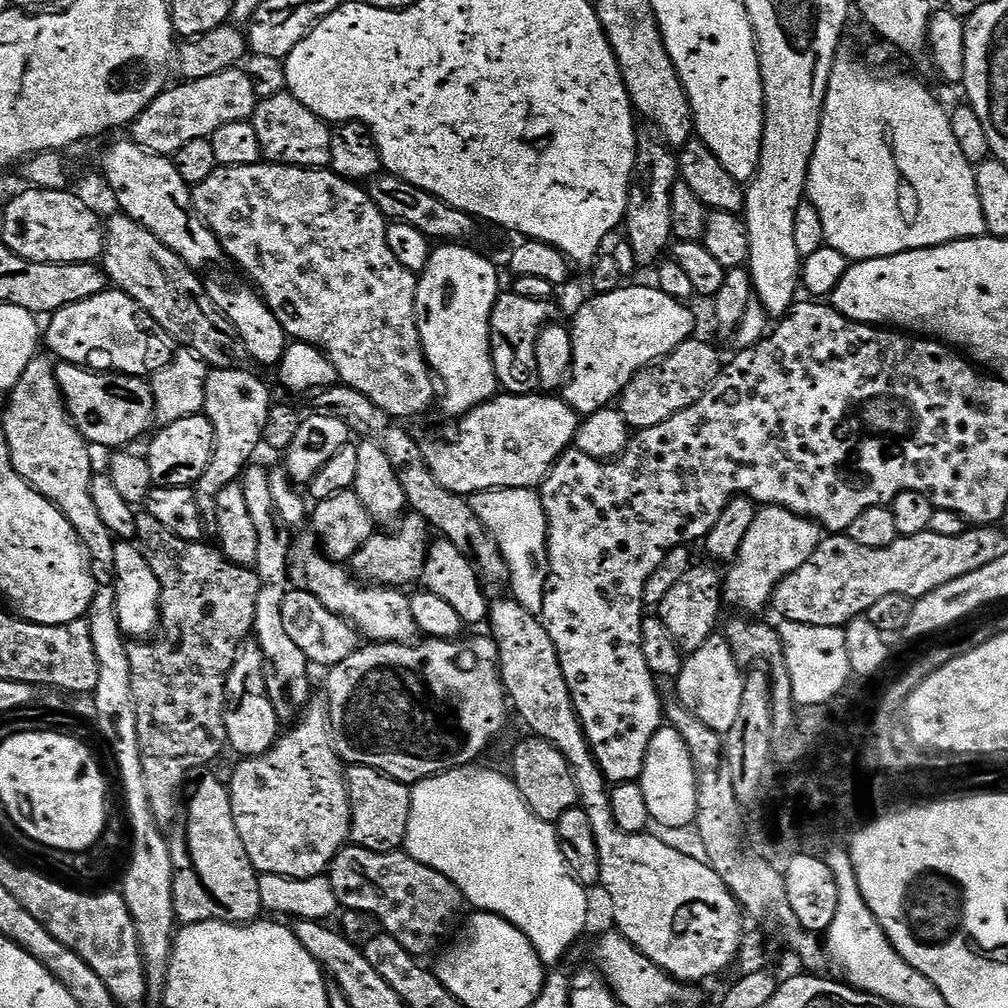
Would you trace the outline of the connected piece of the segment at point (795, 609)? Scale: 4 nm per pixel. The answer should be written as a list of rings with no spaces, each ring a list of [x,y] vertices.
[[[972,526],[957,536],[934,534],[931,530],[913,536],[902,536],[885,548],[858,546],[847,534],[832,534],[821,539],[818,550],[782,580],[772,596],[771,607],[776,608],[781,621],[789,620],[806,626],[830,626],[844,628],[850,621],[863,617],[874,606],[874,602],[886,598],[886,594],[902,594],[919,598],[938,590],[954,578],[962,578],[990,562],[994,562],[1005,551],[1004,536],[996,526]]]

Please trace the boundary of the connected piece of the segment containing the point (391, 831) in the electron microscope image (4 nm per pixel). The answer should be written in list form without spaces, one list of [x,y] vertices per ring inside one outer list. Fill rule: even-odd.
[[[361,764],[349,767],[346,772],[348,801],[352,807],[350,840],[355,847],[375,852],[394,852],[404,848],[404,839],[410,822],[412,789],[401,780],[395,780],[373,768]]]

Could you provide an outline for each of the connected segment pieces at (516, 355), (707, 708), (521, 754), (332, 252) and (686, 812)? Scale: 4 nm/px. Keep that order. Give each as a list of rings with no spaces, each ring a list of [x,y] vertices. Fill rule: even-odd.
[[[515,290],[505,291],[497,296],[490,318],[490,342],[496,383],[505,393],[530,396],[537,391],[540,379],[534,358],[534,346],[540,337],[540,331],[553,319],[552,306],[547,300],[522,298]]]
[[[714,634],[698,646],[698,650],[687,653],[682,670],[674,679],[678,703],[704,722],[710,730],[727,734],[730,726],[738,718],[738,709],[742,702],[745,673],[734,660],[730,646],[723,635]]]
[[[525,735],[525,740],[516,744],[512,752],[512,769],[510,775],[513,782],[518,786],[526,806],[539,820],[555,822],[566,814],[566,810],[577,807],[580,803],[578,798],[578,786],[574,784],[574,774],[562,758],[562,754],[550,742],[546,742],[540,736]]]
[[[267,162],[250,166],[226,166],[225,168],[217,166],[214,174],[210,174],[210,178],[206,178],[206,182],[192,188],[192,207],[203,218],[209,230],[218,238],[225,257],[229,261],[232,259],[253,280],[251,283],[258,289],[259,295],[274,314],[274,318],[278,318],[278,322],[282,322],[285,334],[293,341],[321,348],[330,358],[339,383],[343,387],[358,390],[358,394],[366,394],[366,398],[370,398],[370,402],[374,402],[374,406],[386,410],[386,414],[397,418],[420,416],[431,404],[433,407],[437,403],[438,384],[433,377],[432,369],[428,367],[428,359],[424,357],[416,325],[417,273],[406,270],[406,266],[402,266],[402,262],[398,262],[398,258],[394,258],[390,246],[386,246],[386,230],[389,221],[380,213],[378,206],[374,206],[367,191],[359,183],[343,180],[342,177],[335,176],[331,170],[322,168],[295,168],[285,164],[269,164]]]
[[[662,726],[656,731],[654,738],[650,738],[650,750],[646,750],[646,762],[642,766],[638,783],[646,798],[646,810],[650,810],[653,825],[689,829],[695,825],[696,812],[699,809],[699,778],[690,747],[674,727]]]

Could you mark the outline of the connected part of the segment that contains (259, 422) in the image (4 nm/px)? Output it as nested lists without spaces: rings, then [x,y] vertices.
[[[237,366],[234,368],[213,368],[209,371],[208,377],[206,378],[206,398],[204,399],[204,410],[203,415],[208,417],[210,426],[214,426],[214,450],[212,451],[212,457],[210,458],[210,466],[206,466],[206,470],[202,470],[202,478],[198,478],[194,485],[194,491],[196,494],[196,501],[200,507],[200,515],[204,518],[212,518],[216,515],[216,496],[222,494],[222,490],[226,490],[226,486],[237,483],[243,477],[244,471],[248,469],[249,464],[253,463],[256,451],[261,451],[262,441],[264,439],[264,431],[266,430],[266,414],[270,414],[272,405],[274,403],[274,397],[272,392],[255,376],[252,372],[247,372],[247,367]]]

